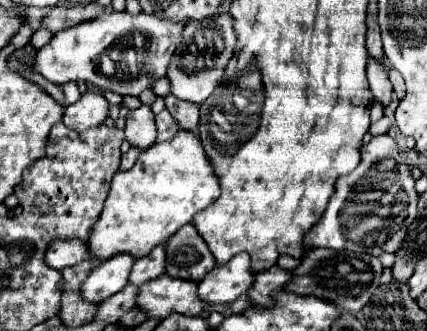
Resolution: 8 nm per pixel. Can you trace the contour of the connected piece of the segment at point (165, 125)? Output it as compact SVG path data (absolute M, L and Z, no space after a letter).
M162 110L160 114L156 114L156 128L158 128L158 138L156 142L164 142L164 140L170 140L176 132L178 132L178 126L174 122L174 118Z

